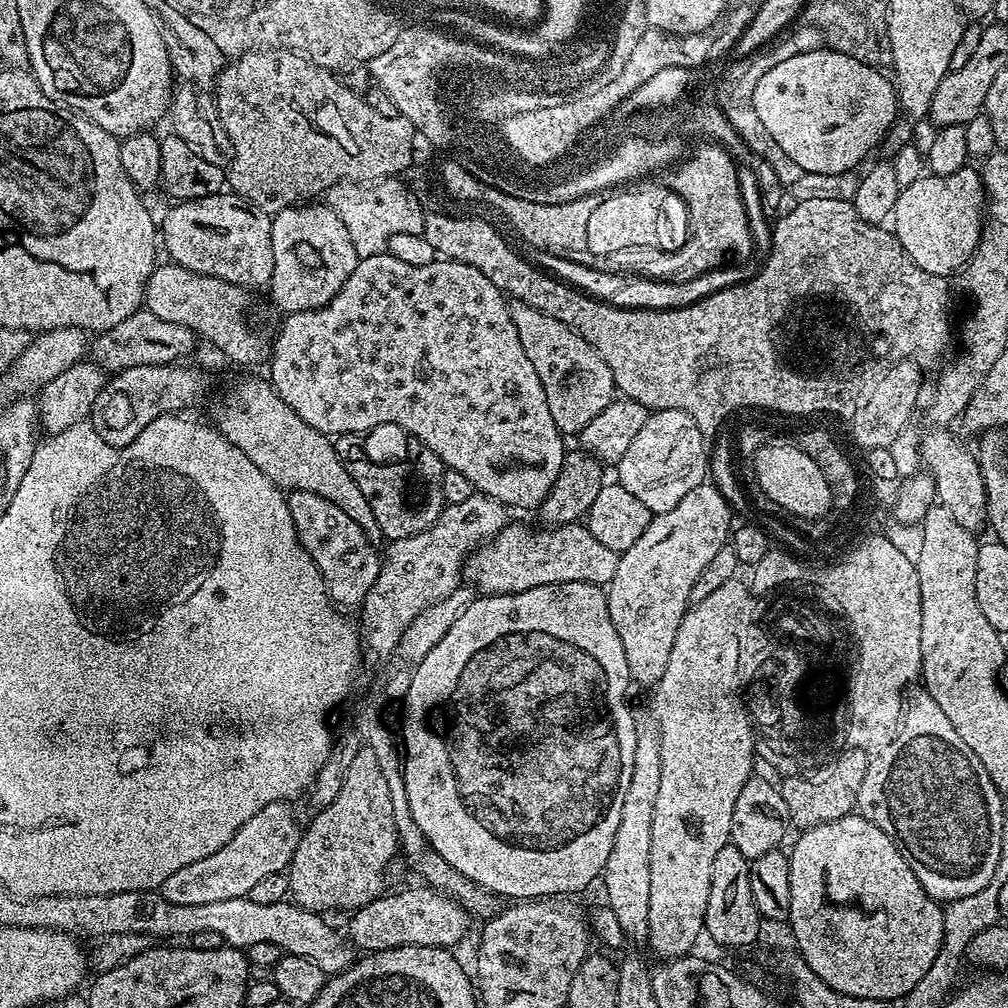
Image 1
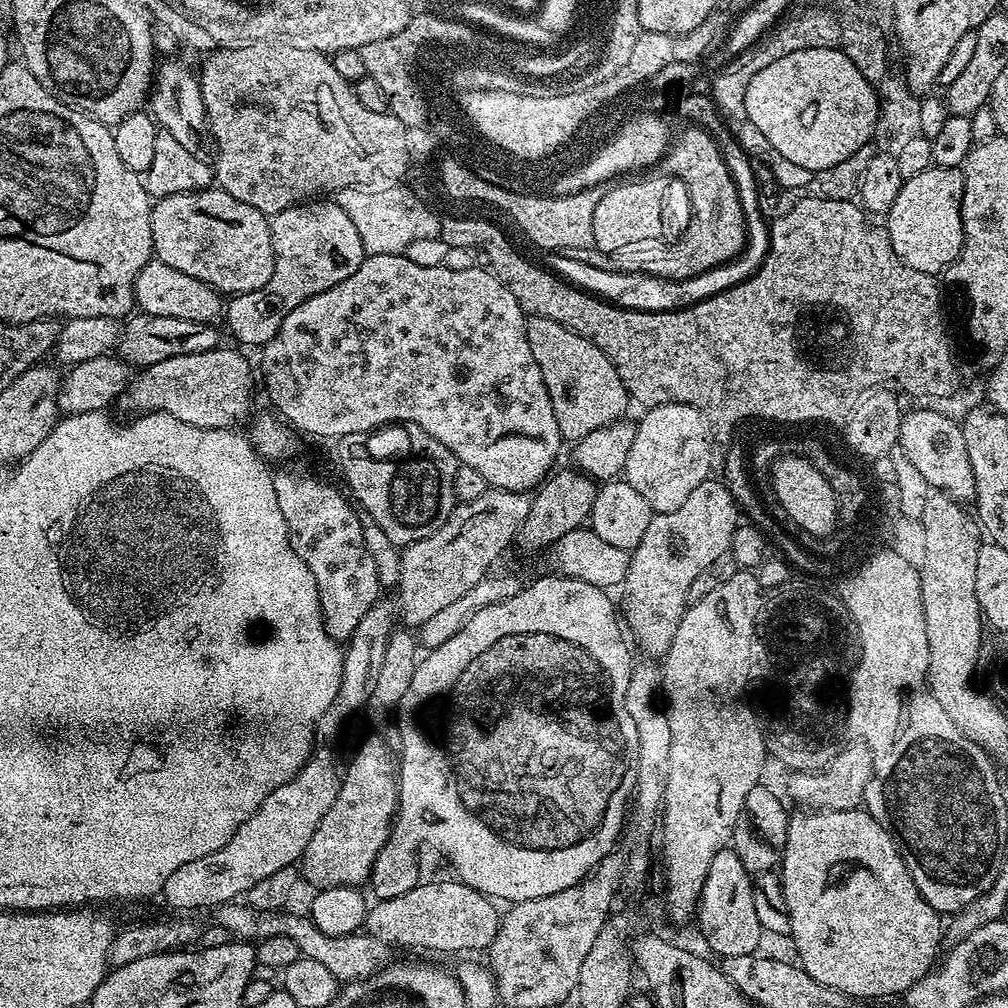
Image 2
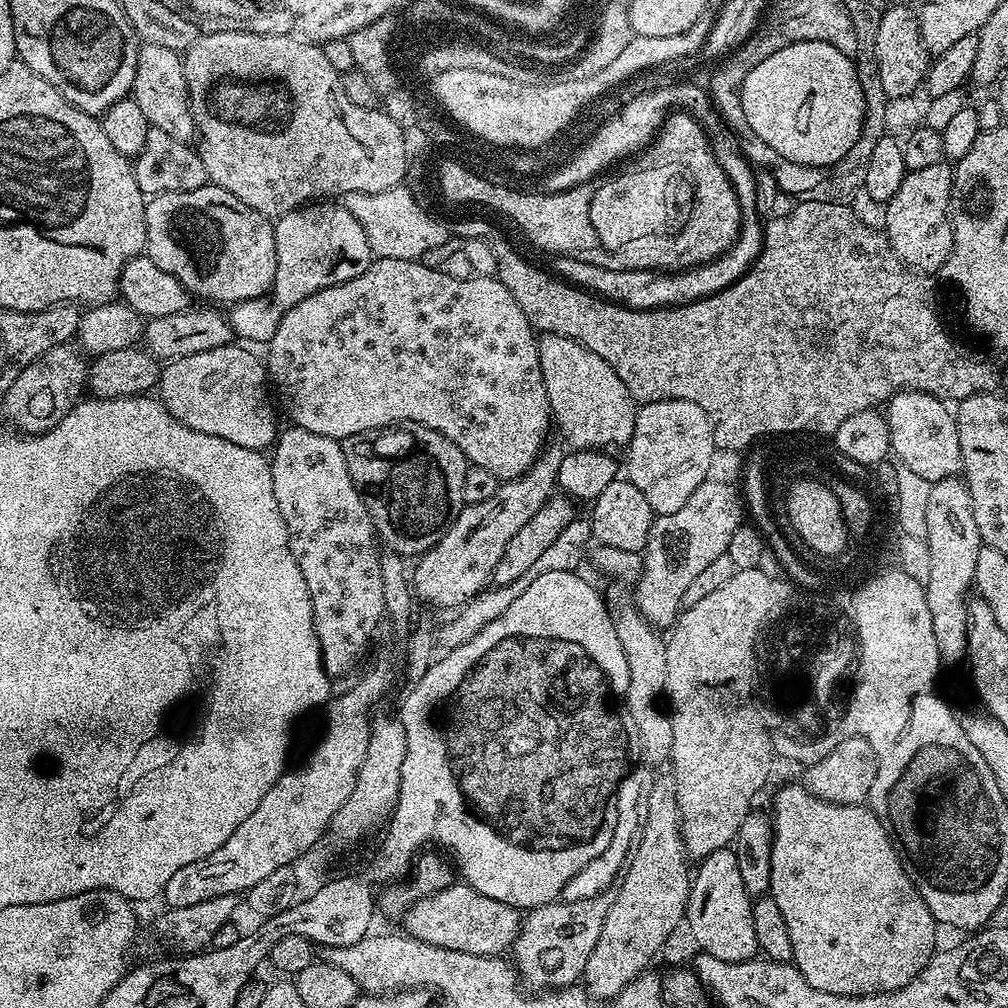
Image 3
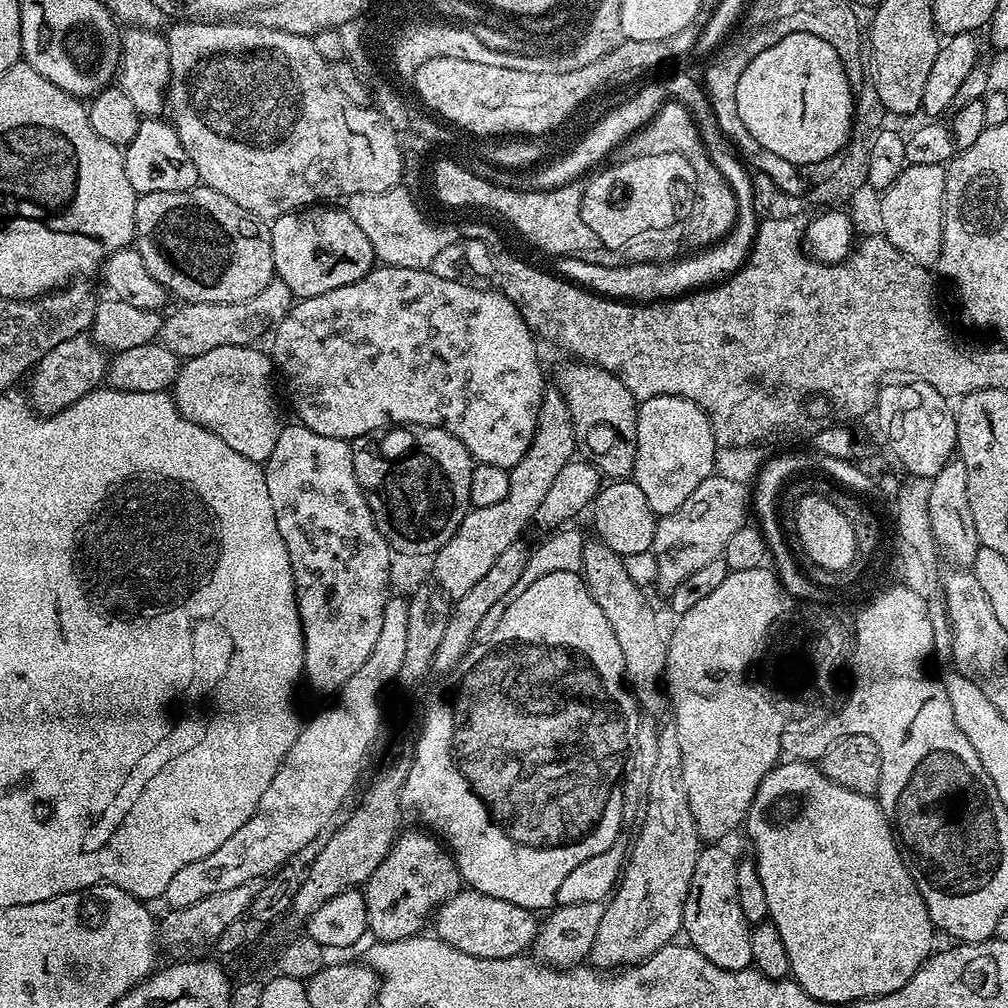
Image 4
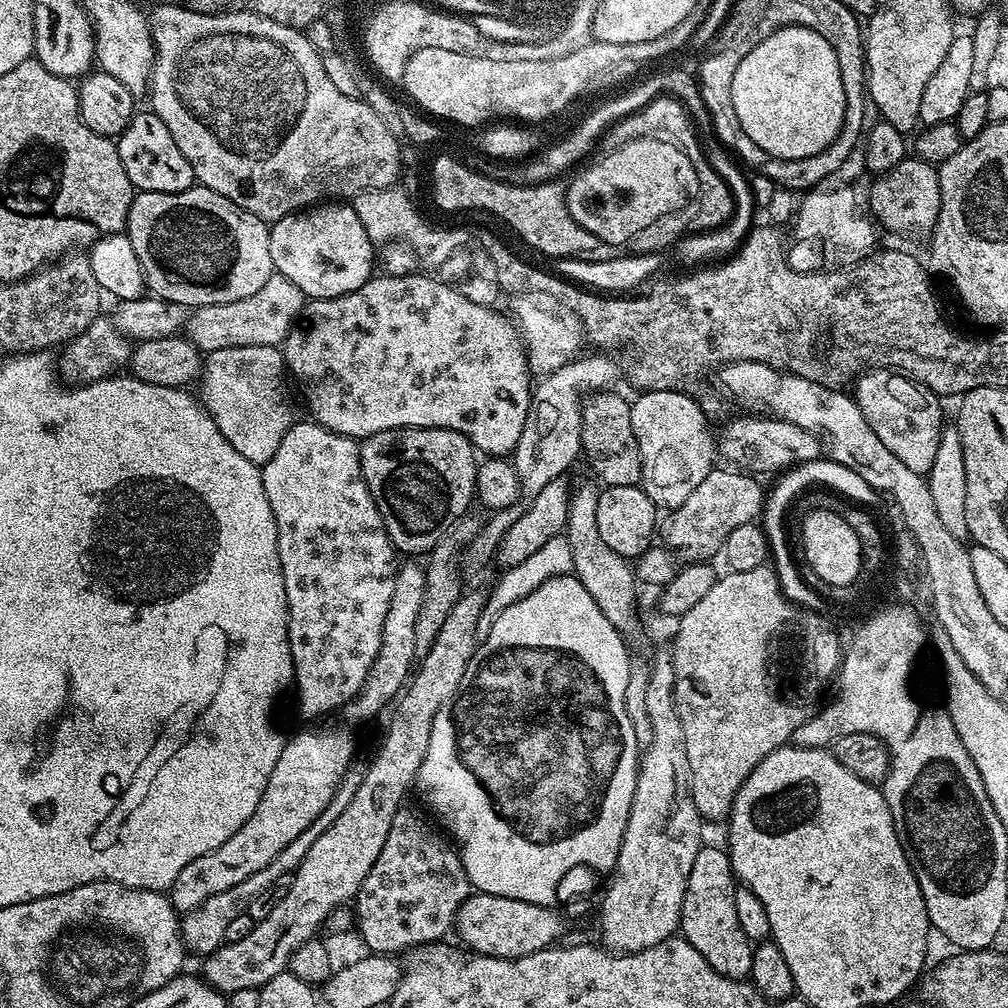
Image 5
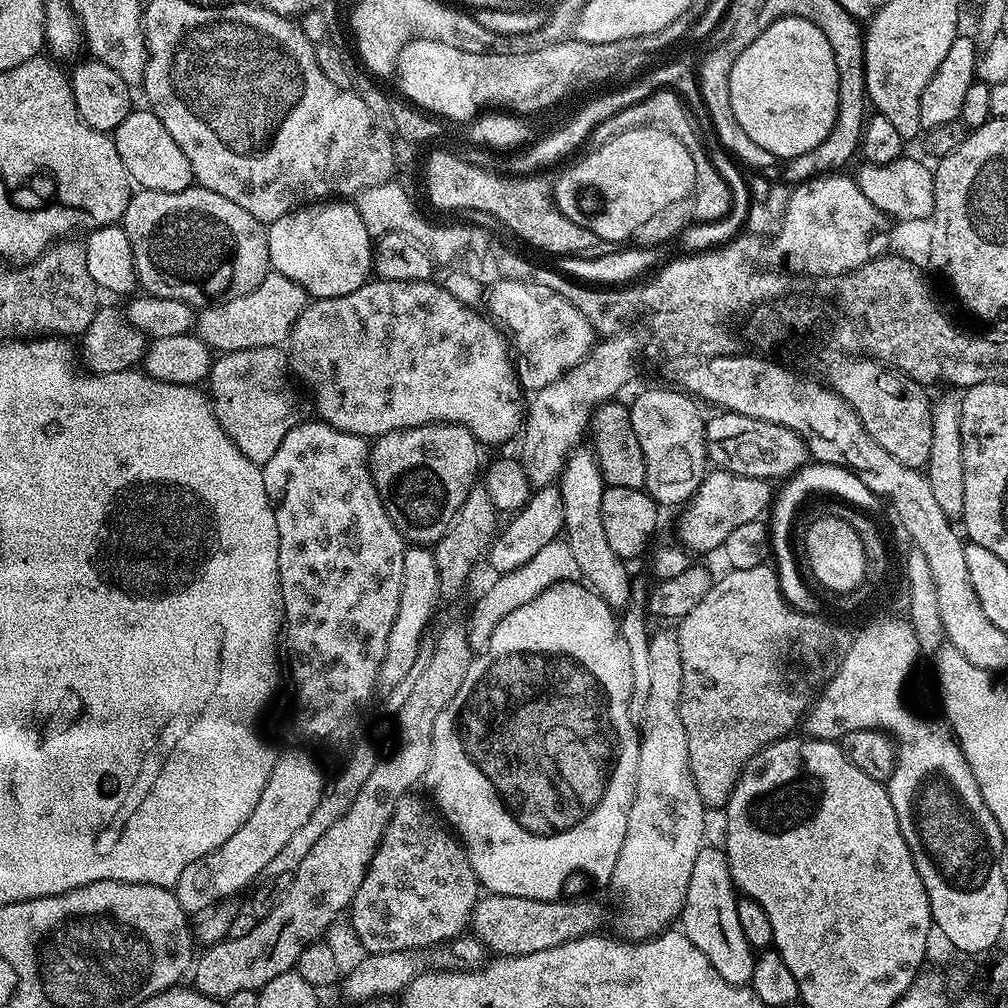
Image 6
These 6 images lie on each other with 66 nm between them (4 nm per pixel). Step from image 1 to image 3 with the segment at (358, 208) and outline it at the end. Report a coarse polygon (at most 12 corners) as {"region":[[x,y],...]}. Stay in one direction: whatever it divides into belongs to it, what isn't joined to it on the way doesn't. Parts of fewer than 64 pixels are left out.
{"region":[[406,192],[358,194],[373,257],[420,260],[447,242]]}

